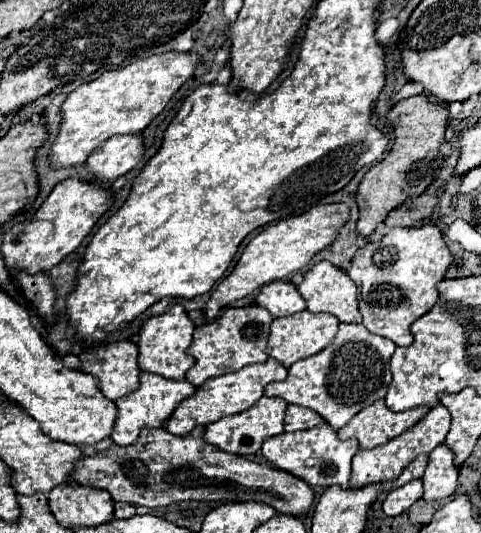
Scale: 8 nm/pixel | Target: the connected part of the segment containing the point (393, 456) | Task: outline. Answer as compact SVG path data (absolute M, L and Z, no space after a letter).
M436 404L430 408L430 412L416 422L414 428L408 428L394 440L386 442L384 446L372 448L372 450L358 450L354 460L352 460L352 478L350 478L350 488L360 488L366 484L376 484L376 482L386 482L394 480L400 476L400 472L418 456L418 454L430 454L436 446L440 446L450 430L450 412L442 406Z

